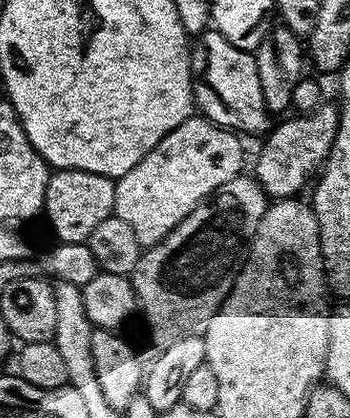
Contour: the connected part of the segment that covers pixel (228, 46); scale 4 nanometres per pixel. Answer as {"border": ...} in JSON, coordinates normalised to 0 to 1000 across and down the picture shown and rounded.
{"border":[[[589,74],[546,108],[551,160],[551,239],[571,278],[663,309],[680,323],[700,318],[766,321],[774,273],[751,246],[751,208],[740,208],[734,139],[714,120],[686,117],[617,74]]]}

